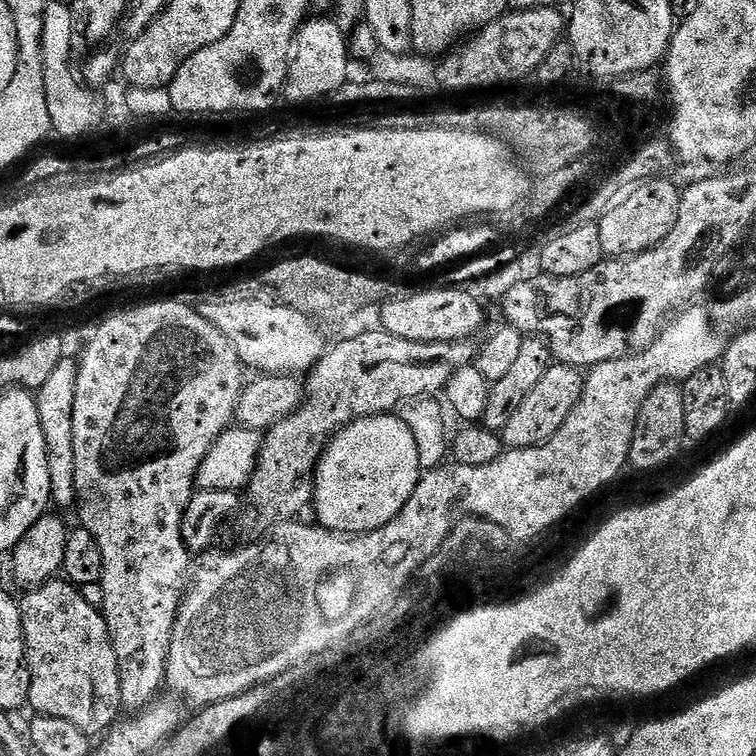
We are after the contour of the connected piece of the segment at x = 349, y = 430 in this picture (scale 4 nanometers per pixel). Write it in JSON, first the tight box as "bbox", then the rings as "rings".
{"bbox":[312,415,421,534],"rings":[[[399,415],[360,416],[329,439],[316,463],[312,489],[315,519],[320,527],[337,534],[378,530],[410,502],[421,475],[418,442]]]}

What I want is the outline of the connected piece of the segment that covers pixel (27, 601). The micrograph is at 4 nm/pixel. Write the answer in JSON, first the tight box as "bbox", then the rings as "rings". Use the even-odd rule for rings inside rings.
{"bbox":[19,578,122,734],"rings":[[[53,578],[37,588],[25,591],[24,600],[22,596],[19,601],[24,645],[28,647],[28,668],[32,672],[28,704],[33,708],[33,713],[66,718],[66,722],[74,722],[78,730],[89,734],[104,734],[116,723],[122,712],[118,658],[103,611],[97,605],[95,608],[80,592],[83,591],[77,585],[69,584],[63,578]],[[98,704],[102,704],[104,714],[100,722],[92,724],[92,710],[98,710]]]}

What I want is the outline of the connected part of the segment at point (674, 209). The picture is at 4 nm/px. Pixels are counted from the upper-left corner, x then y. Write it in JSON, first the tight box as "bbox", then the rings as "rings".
{"bbox":[598,178,681,257],"rings":[[[653,178],[636,185],[623,199],[613,203],[612,207],[600,215],[598,221],[605,257],[637,256],[661,244],[678,218],[681,195],[681,189],[676,189],[668,178]]]}

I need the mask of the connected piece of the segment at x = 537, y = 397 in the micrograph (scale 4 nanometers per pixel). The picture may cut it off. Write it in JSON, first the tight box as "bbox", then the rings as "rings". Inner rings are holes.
{"bbox":[502,363,584,448],"rings":[[[553,363],[542,374],[542,378],[538,378],[538,386],[534,386],[534,390],[530,390],[530,394],[526,394],[526,398],[522,398],[522,402],[510,414],[502,430],[503,443],[508,448],[533,448],[549,440],[560,429],[562,422],[566,422],[579,402],[583,389],[584,376],[581,369],[573,368],[570,364]]]}

